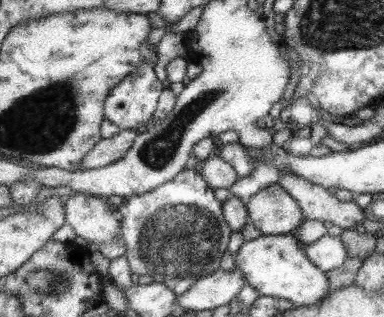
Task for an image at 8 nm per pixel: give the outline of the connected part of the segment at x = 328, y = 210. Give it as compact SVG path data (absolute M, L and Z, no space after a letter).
M284 169L280 171L279 185L300 201L306 220L332 222L340 228L350 229L355 224L362 224L366 216L355 200L339 200L334 192L314 184Z

